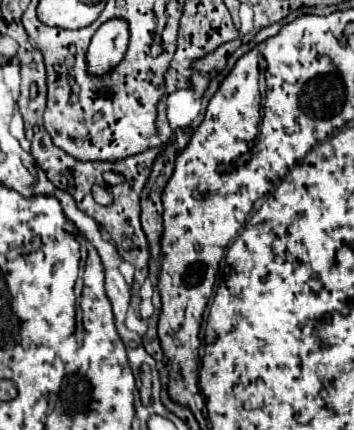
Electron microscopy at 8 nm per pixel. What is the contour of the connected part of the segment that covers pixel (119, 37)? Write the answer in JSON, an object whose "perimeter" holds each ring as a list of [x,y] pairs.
{"perimeter":[[[110,19],[94,33],[88,47],[88,69],[90,73],[106,73],[118,61],[122,61],[128,47],[130,31],[124,19]]]}

